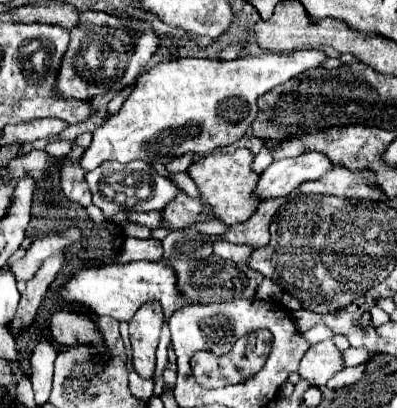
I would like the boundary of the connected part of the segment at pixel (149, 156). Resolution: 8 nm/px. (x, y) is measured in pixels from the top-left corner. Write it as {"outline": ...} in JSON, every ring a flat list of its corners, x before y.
{"outline":[[295,51,295,53,263,53,255,57,241,57,235,61,211,61,211,59,177,59,161,61,147,69,137,81,135,91,123,103,123,107,111,115,101,127,93,131,93,141,79,159,85,171,99,167,103,161,129,163,135,159,147,163,167,165,171,159,185,153,213,153,215,149,229,147,239,141,251,127,257,115,257,97,271,91,277,85,297,77,307,69,315,69,325,61,321,51]]}

